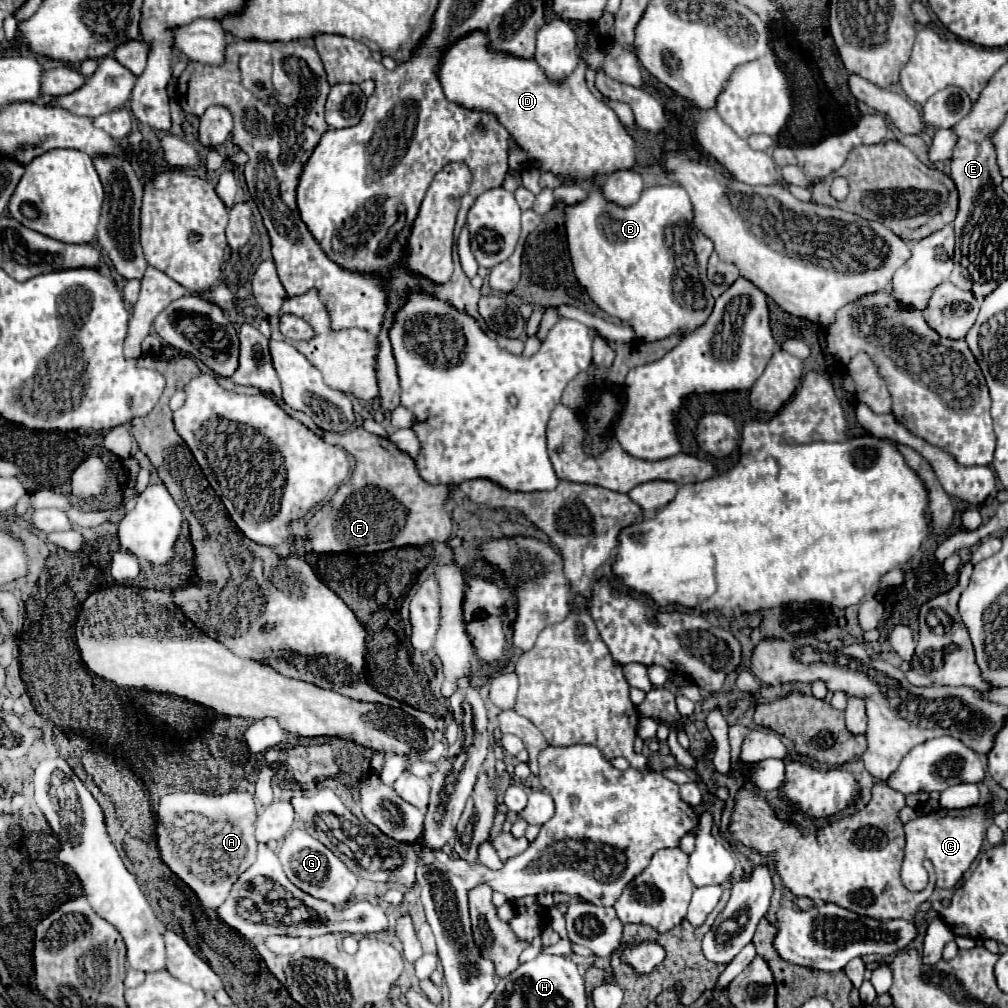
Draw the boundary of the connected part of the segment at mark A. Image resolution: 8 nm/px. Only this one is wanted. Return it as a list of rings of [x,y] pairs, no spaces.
[[[233,789],[223,795],[209,795],[209,793],[171,793],[165,795],[157,807],[157,849],[163,863],[197,895],[199,903],[205,909],[217,909],[223,899],[227,899],[235,879],[255,861],[257,855],[257,841],[255,841],[255,821],[257,821],[257,807],[255,799],[249,791]]]

